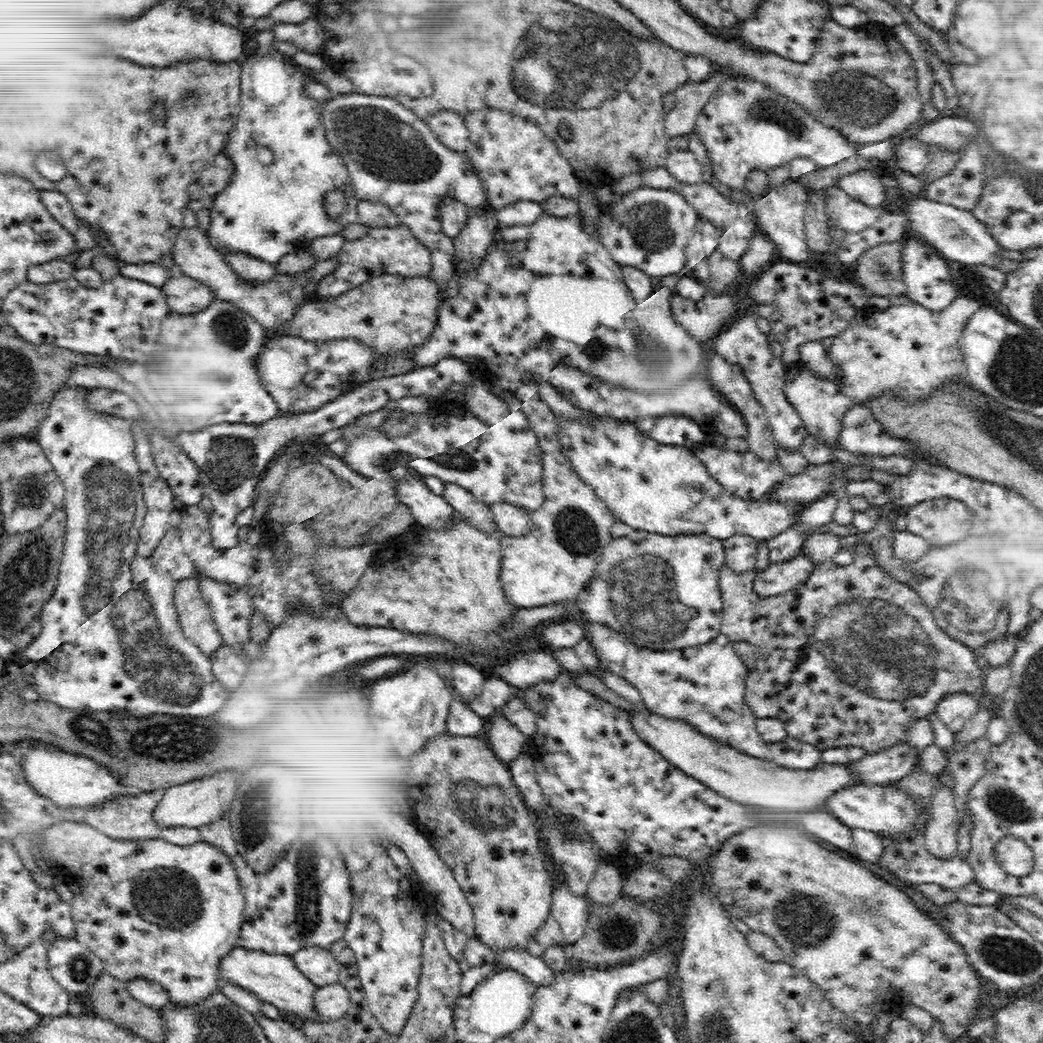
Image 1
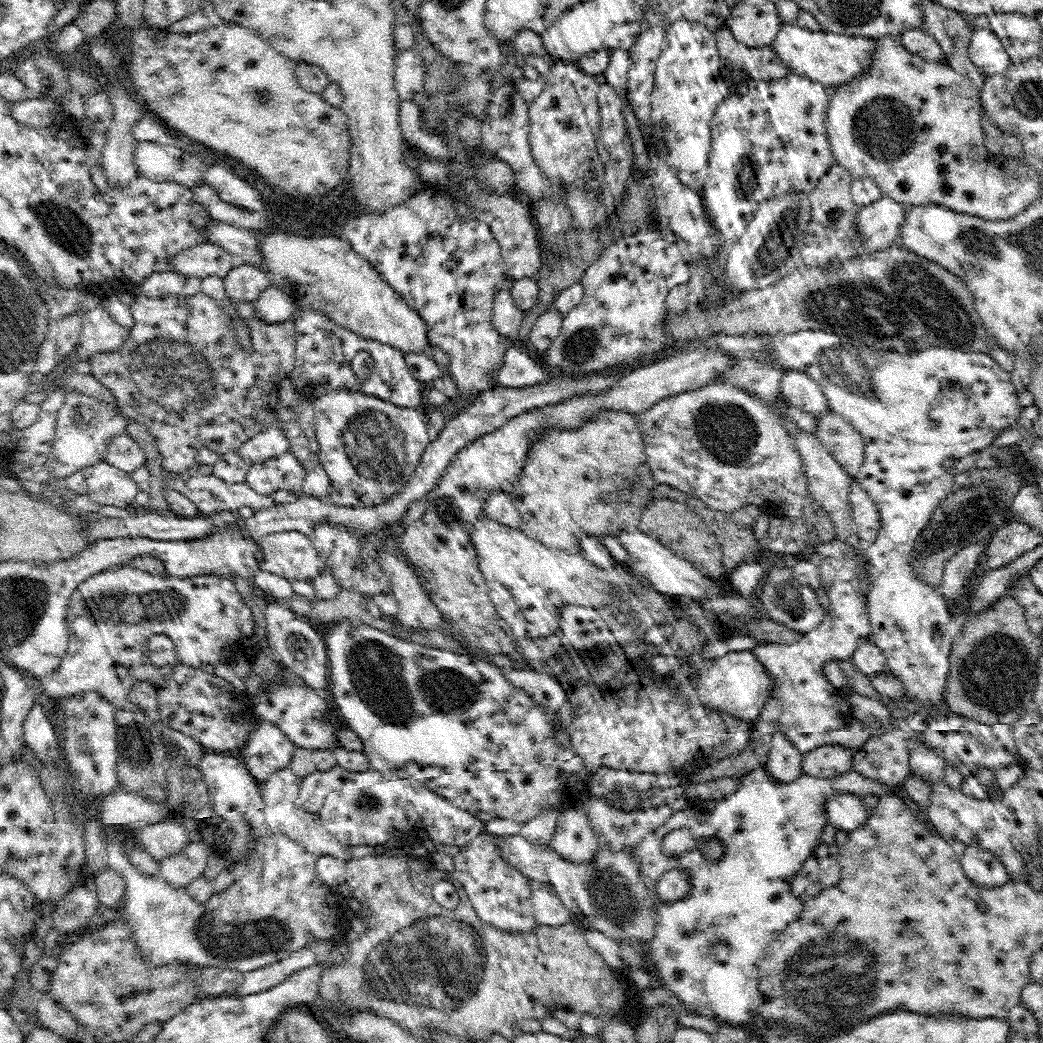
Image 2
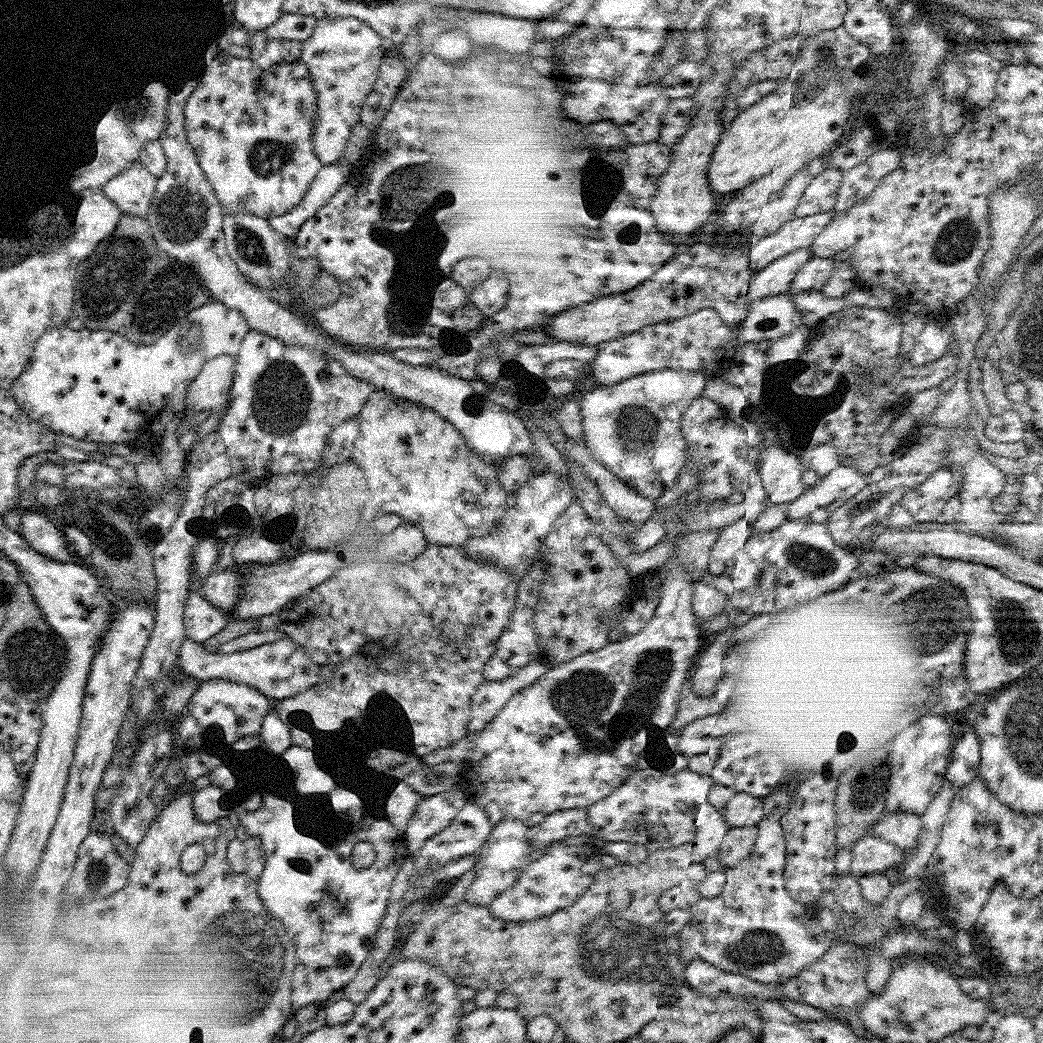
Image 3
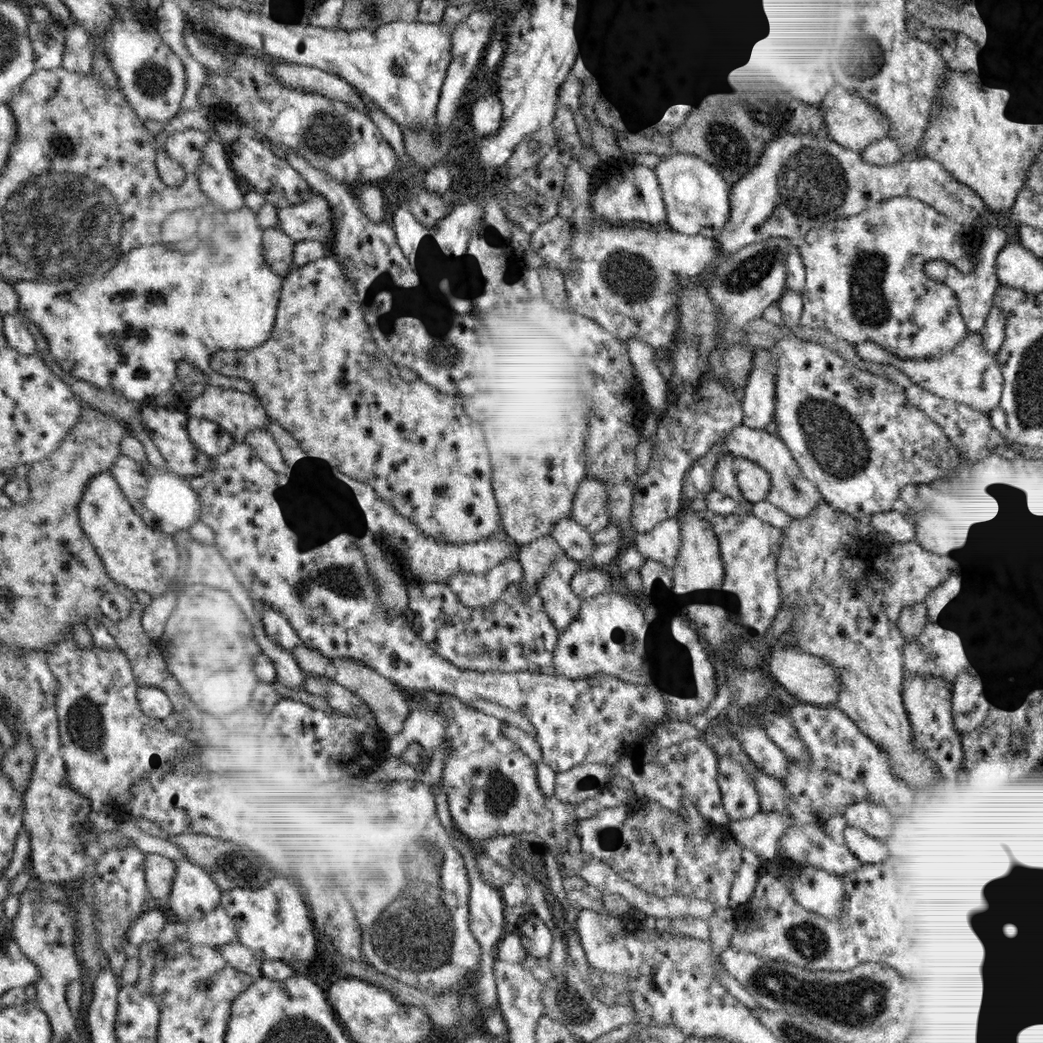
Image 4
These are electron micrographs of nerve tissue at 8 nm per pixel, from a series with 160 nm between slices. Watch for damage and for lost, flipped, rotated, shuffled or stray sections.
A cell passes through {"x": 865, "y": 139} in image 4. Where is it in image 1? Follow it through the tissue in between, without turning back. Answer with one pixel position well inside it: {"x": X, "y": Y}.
{"x": 195, "y": 804}

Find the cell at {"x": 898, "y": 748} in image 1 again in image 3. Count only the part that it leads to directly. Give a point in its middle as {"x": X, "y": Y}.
{"x": 814, "y": 274}

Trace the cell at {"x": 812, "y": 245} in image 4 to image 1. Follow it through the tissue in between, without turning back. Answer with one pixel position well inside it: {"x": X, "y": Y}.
{"x": 305, "y": 900}

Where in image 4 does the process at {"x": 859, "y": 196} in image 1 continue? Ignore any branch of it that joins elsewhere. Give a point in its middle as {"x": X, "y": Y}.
{"x": 194, "y": 894}

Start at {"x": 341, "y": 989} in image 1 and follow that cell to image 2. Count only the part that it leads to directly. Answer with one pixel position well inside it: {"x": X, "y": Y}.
{"x": 754, "y": 20}

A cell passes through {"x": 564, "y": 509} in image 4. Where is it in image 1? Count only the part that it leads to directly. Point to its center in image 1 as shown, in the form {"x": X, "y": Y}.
{"x": 446, "y": 582}

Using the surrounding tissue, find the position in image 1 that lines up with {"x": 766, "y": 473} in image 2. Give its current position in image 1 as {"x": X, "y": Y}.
{"x": 258, "y": 567}

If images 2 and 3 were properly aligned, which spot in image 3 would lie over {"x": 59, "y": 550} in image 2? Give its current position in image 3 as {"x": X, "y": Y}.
{"x": 973, "y": 563}

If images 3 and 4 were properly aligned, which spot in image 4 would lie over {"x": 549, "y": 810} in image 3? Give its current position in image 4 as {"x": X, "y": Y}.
{"x": 221, "y": 541}

